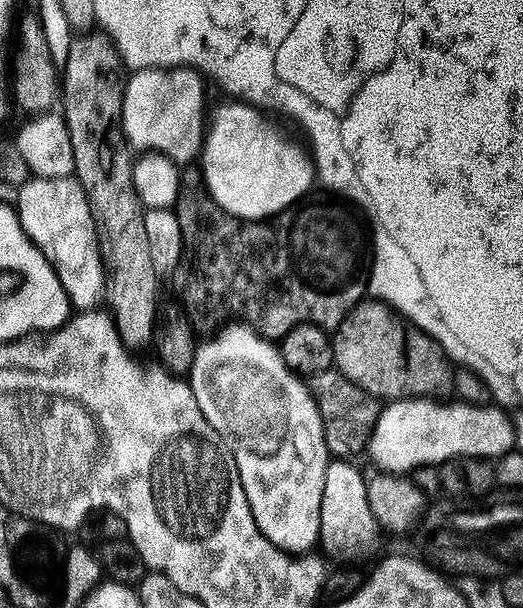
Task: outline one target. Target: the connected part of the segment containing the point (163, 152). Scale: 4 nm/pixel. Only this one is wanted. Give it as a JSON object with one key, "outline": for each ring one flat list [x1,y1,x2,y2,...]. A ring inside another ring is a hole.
{"outline":[[148,67,125,79,119,131,137,153,156,153,178,165,198,158,203,142,206,80,187,67],[131,76,131,77,130,77],[130,143,130,144,129,144],[133,147,134,148,133,148]]}

